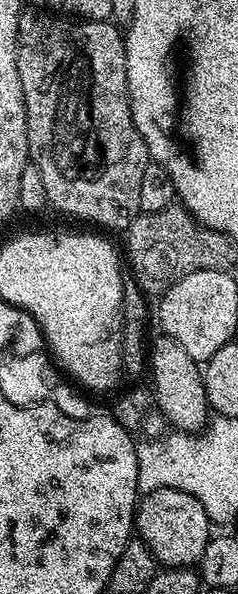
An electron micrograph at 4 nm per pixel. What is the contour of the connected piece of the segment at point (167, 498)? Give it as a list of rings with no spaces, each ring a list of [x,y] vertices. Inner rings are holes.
[[[161,488],[145,493],[138,501],[134,518],[137,539],[146,545],[163,569],[194,568],[204,554],[212,535],[212,521],[204,506],[184,490]]]

